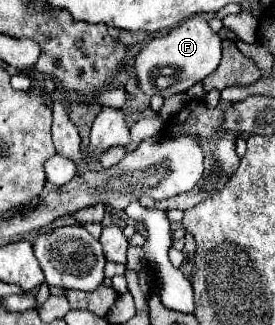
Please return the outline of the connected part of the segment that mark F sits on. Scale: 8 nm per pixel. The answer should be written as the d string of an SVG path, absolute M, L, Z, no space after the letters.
M191 17L185 23L171 29L167 35L151 39L145 49L137 55L135 71L139 77L139 87L147 95L171 97L185 93L195 83L203 81L215 71L221 61L221 37L207 25L205 17Z

